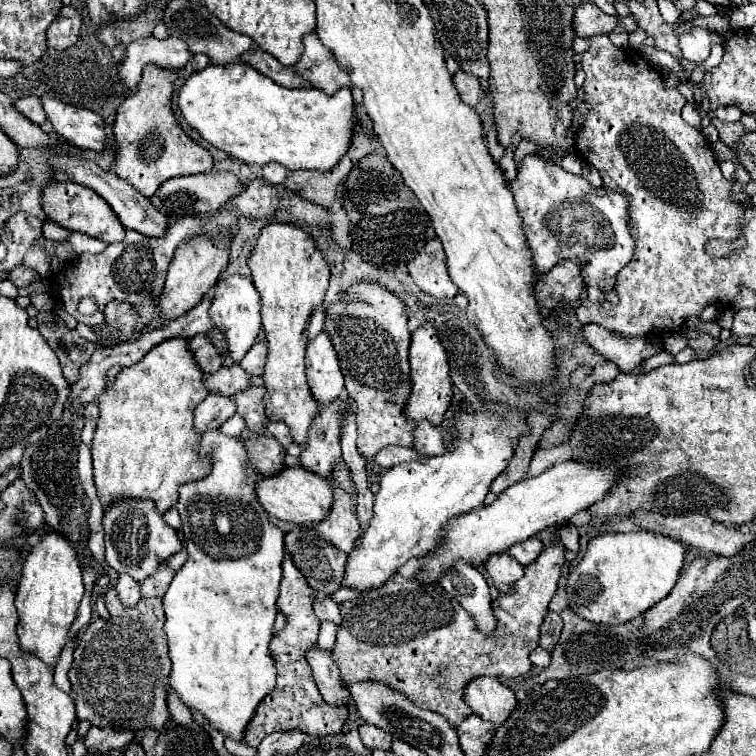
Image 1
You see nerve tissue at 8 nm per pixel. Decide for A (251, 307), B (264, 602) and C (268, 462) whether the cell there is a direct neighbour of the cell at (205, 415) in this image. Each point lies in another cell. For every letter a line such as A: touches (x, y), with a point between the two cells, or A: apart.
A: apart
B: touches (210, 429)
C: apart

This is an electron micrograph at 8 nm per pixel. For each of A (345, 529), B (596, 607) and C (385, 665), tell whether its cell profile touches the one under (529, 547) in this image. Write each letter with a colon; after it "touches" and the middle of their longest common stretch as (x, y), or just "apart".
A: apart
B: apart
C: touches (535, 558)

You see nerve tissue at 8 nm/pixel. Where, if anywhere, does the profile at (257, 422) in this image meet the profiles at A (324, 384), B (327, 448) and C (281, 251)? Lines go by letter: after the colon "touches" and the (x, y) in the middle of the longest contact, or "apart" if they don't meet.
A: apart
B: apart
C: touches (264, 403)

